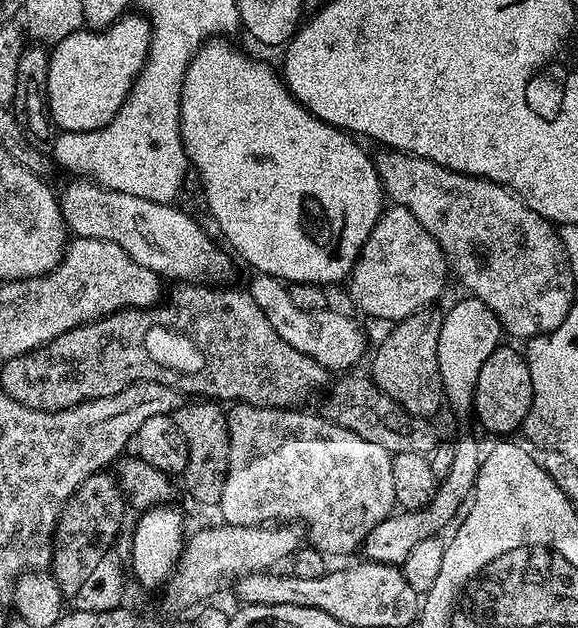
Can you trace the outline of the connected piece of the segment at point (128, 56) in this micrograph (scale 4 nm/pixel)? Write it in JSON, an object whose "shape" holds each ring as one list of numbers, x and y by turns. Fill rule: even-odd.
{"shape":[[123,16,114,25,100,31,72,33,52,46,47,71,47,95,49,96,49,116,58,130,66,133,94,133,95,130,111,123,119,107,123,107,134,79,145,66,151,40,148,21,144,16,133,16]]}

